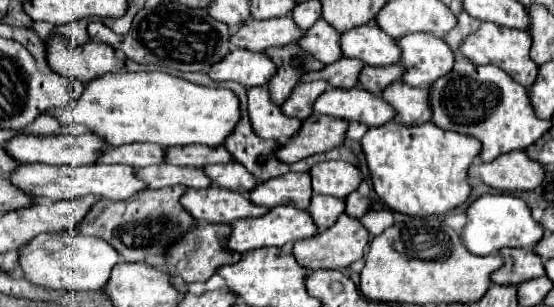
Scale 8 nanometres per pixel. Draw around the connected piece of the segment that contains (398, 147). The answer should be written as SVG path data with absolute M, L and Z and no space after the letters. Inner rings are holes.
M390 121L380 127L370 127L360 145L374 191L392 211L414 217L442 215L462 205L470 195L466 171L480 151L480 141L474 137L444 131L434 123L406 127Z

